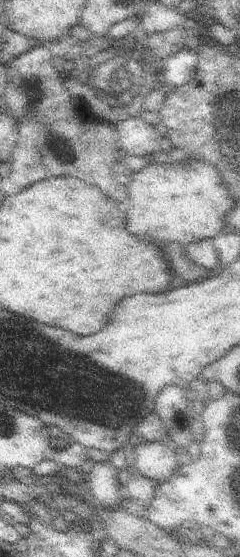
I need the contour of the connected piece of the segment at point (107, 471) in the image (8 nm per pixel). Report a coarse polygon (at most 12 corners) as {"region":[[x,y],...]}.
{"region":[[110,461],[88,473],[92,499],[104,507],[122,501],[124,487]]}

